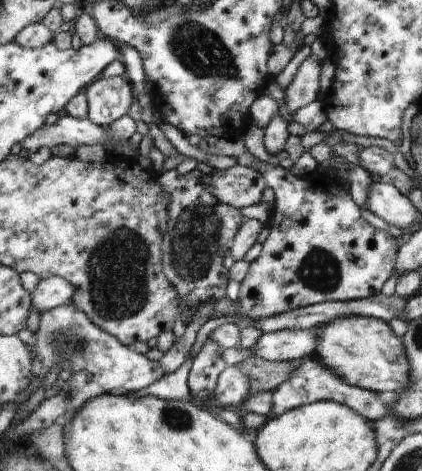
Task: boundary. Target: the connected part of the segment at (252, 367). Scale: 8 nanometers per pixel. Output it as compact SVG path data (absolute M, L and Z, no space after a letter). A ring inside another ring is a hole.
M254 356L241 363L239 367L250 380L250 395L247 398L279 388L298 369L301 361L271 362Z

